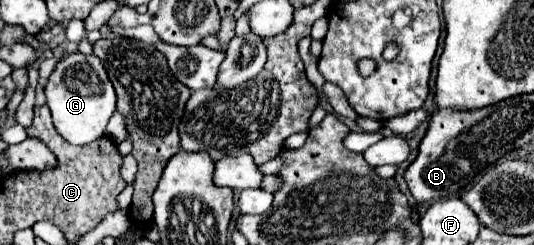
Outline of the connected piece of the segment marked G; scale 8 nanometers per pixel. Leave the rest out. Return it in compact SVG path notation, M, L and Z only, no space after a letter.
M74 52L56 64L46 86L48 108L54 128L70 144L90 144L106 134L106 124L116 112L116 92L102 62L94 54Z

